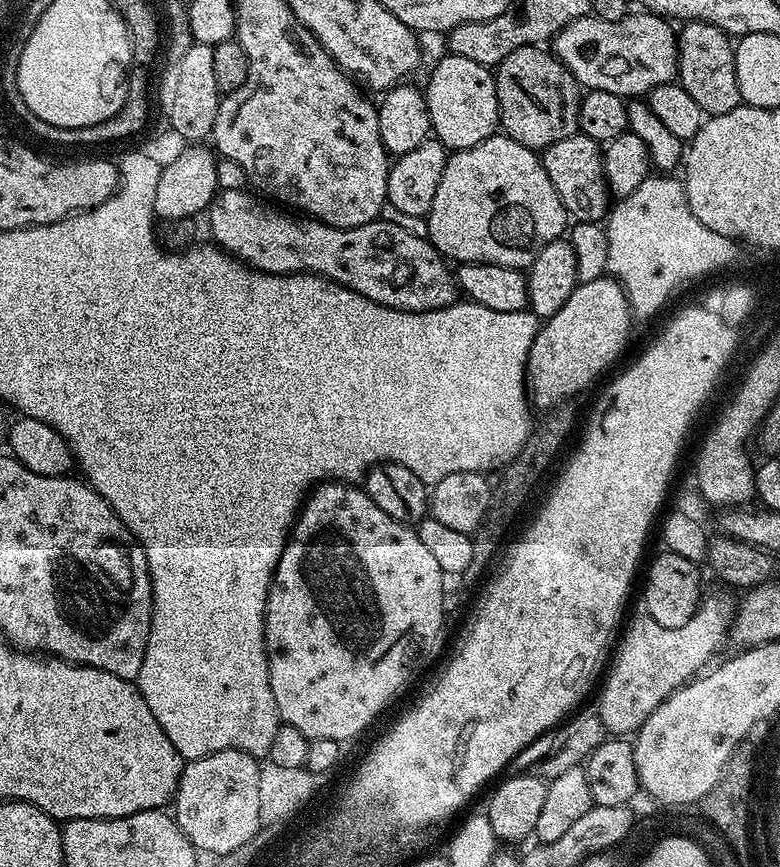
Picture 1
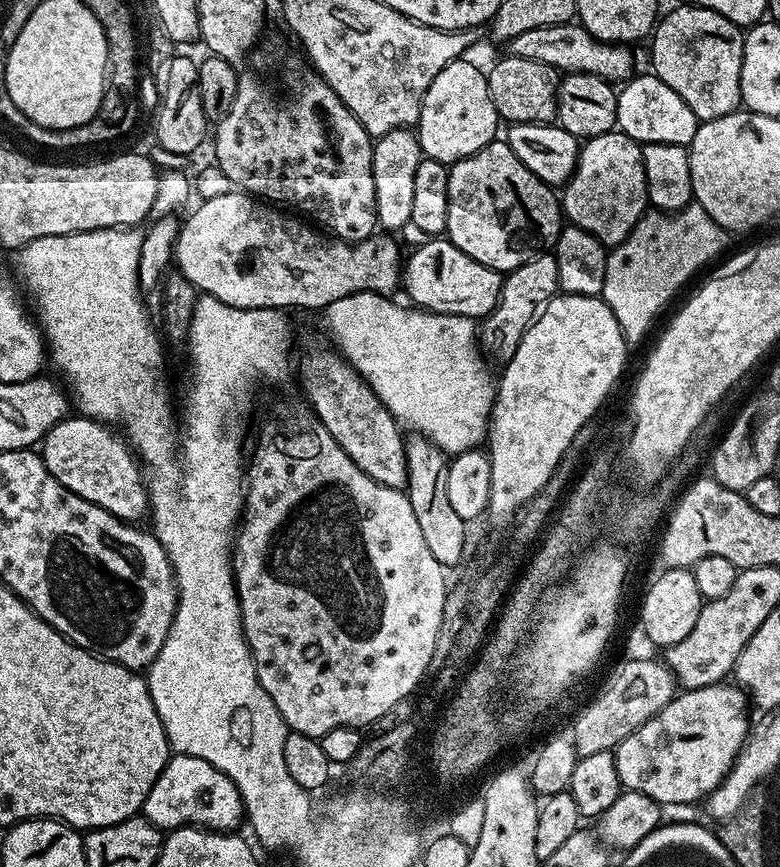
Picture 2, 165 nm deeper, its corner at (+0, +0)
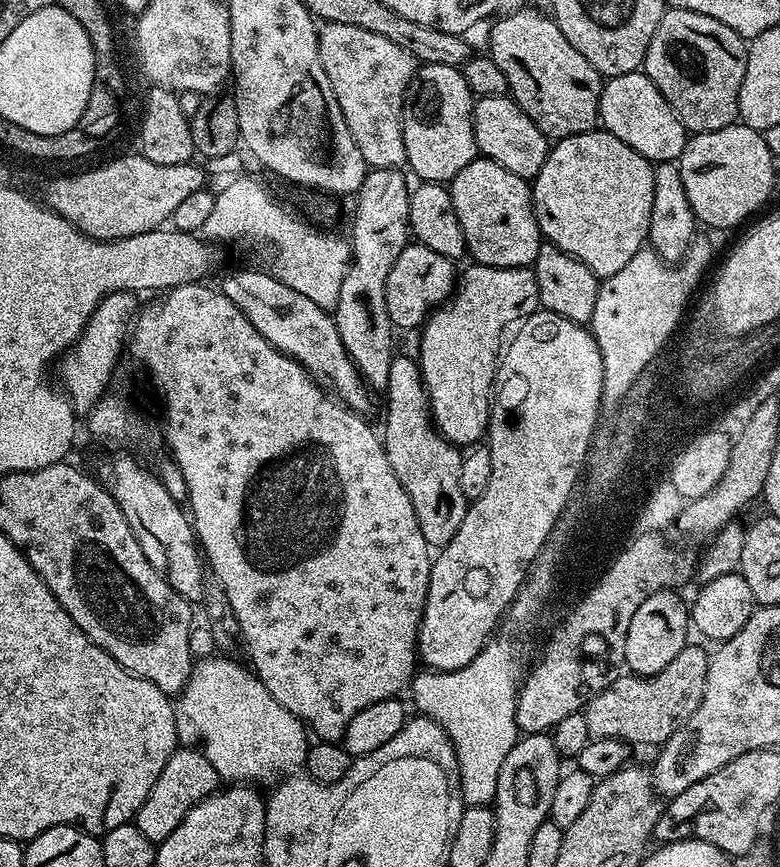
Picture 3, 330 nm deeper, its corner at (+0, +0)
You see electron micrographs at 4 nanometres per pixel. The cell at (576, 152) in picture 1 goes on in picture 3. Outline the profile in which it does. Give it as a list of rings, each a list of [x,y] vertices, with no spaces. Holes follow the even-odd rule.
[[[511,95],[479,97],[472,105],[472,121],[476,150],[483,159],[506,166],[510,174],[518,174],[523,180],[535,180],[538,170],[542,170],[542,162],[548,157],[550,140],[538,130],[538,126],[534,126],[534,122],[530,122]]]

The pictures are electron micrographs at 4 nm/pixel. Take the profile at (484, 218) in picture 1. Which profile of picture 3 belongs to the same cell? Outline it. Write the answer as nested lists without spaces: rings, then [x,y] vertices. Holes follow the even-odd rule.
[[[477,158],[470,162],[470,166],[462,166],[462,170],[458,170],[450,182],[450,191],[458,222],[462,226],[464,247],[475,263],[495,268],[527,268],[536,261],[542,237],[534,214],[532,185],[529,181],[523,180],[518,174],[510,174],[510,170],[506,170],[506,166],[498,166],[498,162]]]

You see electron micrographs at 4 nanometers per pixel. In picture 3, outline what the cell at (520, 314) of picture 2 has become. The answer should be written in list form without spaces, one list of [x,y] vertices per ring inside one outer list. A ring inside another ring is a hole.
[[[475,262],[469,265],[459,273],[452,295],[429,315],[419,333],[418,363],[428,391],[432,422],[457,446],[475,445],[479,441],[476,439],[488,431],[496,370],[502,355],[500,335],[540,308],[538,278],[534,278],[531,267],[495,268]]]

